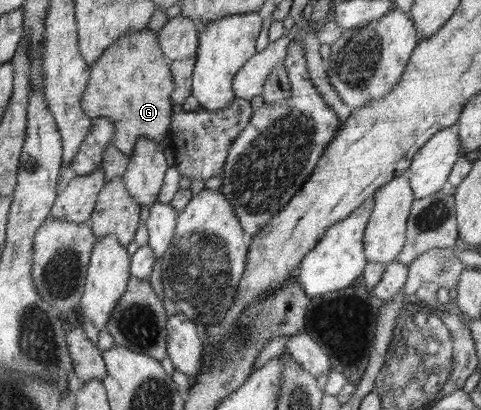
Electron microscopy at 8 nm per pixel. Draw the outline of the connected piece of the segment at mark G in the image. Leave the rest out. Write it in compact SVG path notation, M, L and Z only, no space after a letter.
M147 27L138 33L128 31L120 37L120 45L112 43L91 65L86 89L82 92L82 109L92 119L107 117L115 125L112 144L131 157L139 137L150 138L157 144L168 137L173 112L169 100L174 89L172 76L167 59L158 47L157 35Z

